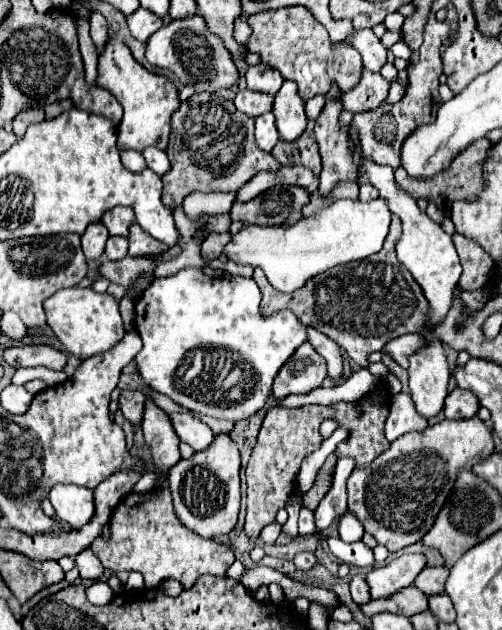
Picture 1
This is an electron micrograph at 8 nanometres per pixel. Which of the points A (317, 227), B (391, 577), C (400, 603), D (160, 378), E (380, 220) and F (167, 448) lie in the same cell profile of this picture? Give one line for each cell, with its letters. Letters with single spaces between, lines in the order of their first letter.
A E
B
C
D
F

